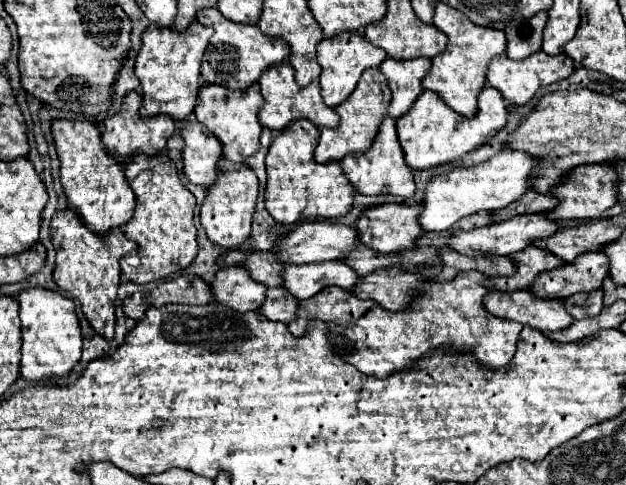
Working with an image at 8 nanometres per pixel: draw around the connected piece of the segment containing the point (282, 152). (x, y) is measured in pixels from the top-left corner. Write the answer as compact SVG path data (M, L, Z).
M297 119L285 131L275 135L269 145L265 165L267 165L267 187L265 187L265 209L277 223L291 225L299 219L335 219L343 217L353 207L353 185L345 177L339 163L317 163L313 151L317 147L319 129Z

